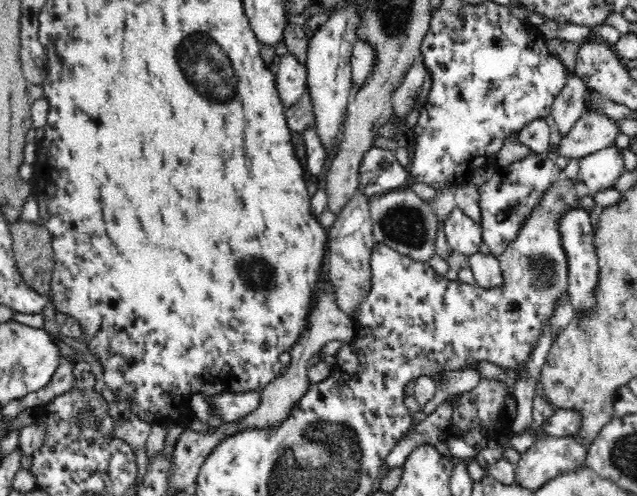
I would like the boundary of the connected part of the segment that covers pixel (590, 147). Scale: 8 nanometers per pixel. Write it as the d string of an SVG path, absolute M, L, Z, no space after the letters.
M586 112L576 120L572 130L560 138L560 144L556 148L556 158L584 158L594 152L606 150L616 146L616 138L620 136L618 126L608 116Z

